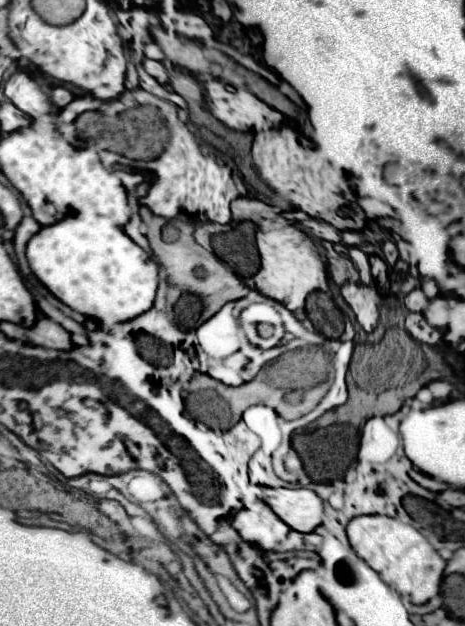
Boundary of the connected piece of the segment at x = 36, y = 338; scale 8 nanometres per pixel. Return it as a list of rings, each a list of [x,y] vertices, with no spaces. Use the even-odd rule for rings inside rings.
[[[45,316],[37,318],[33,328],[29,328],[27,342],[35,344],[35,346],[51,348],[51,350],[71,350],[73,348],[69,332]]]

